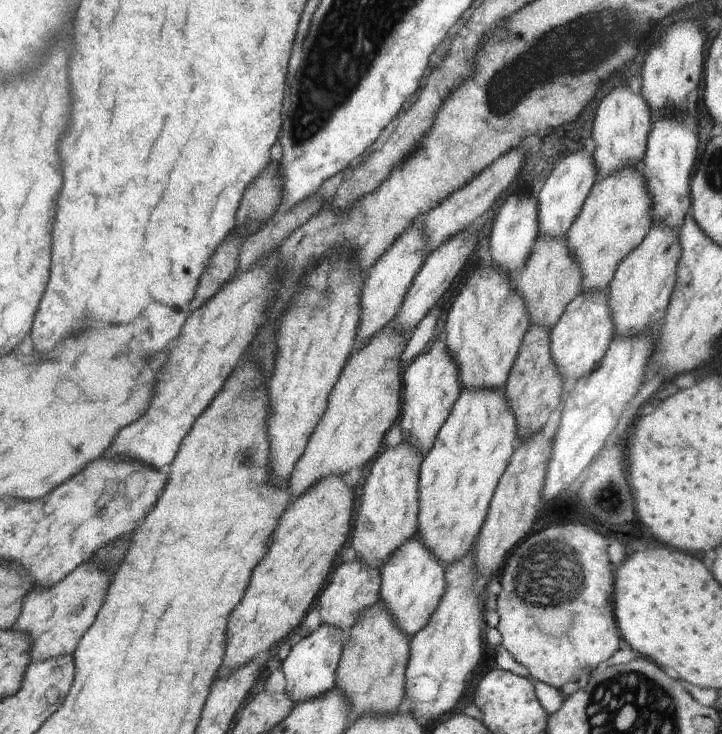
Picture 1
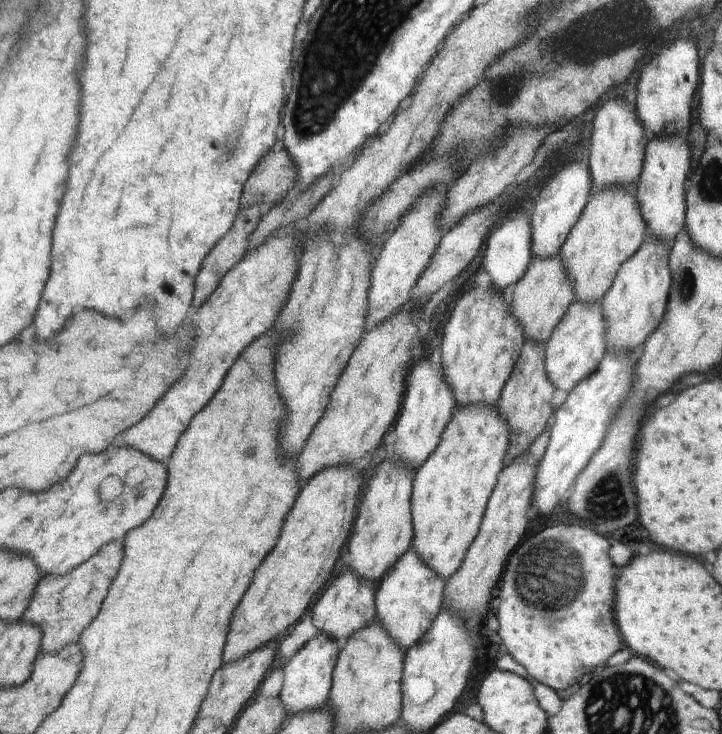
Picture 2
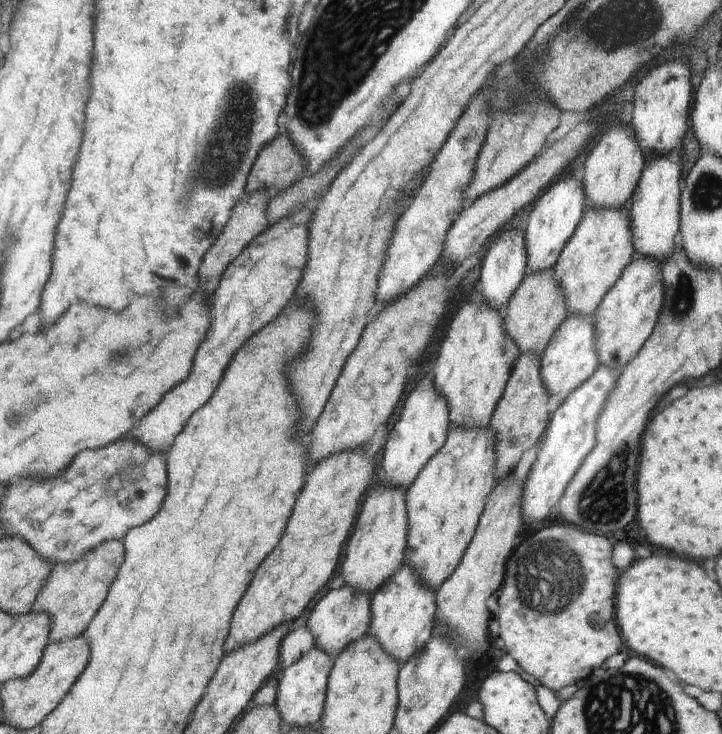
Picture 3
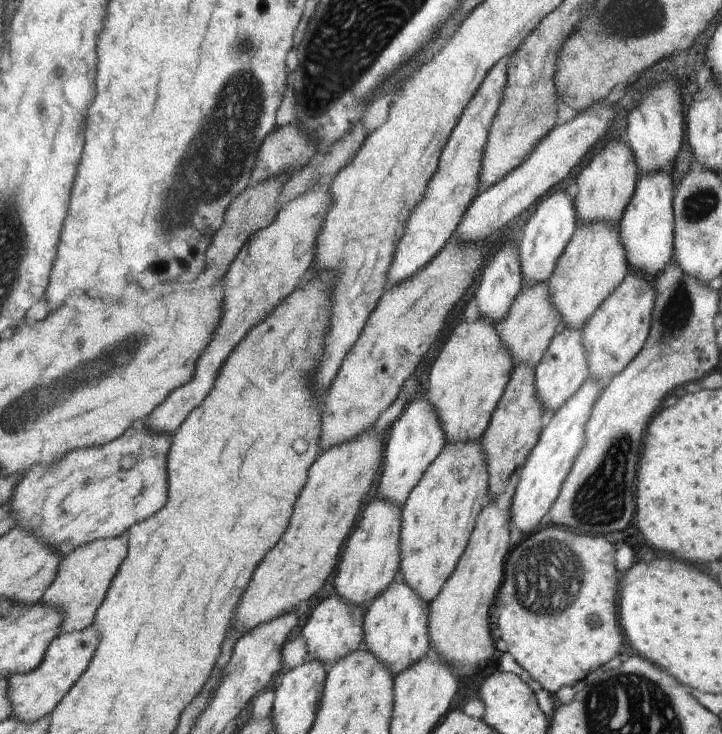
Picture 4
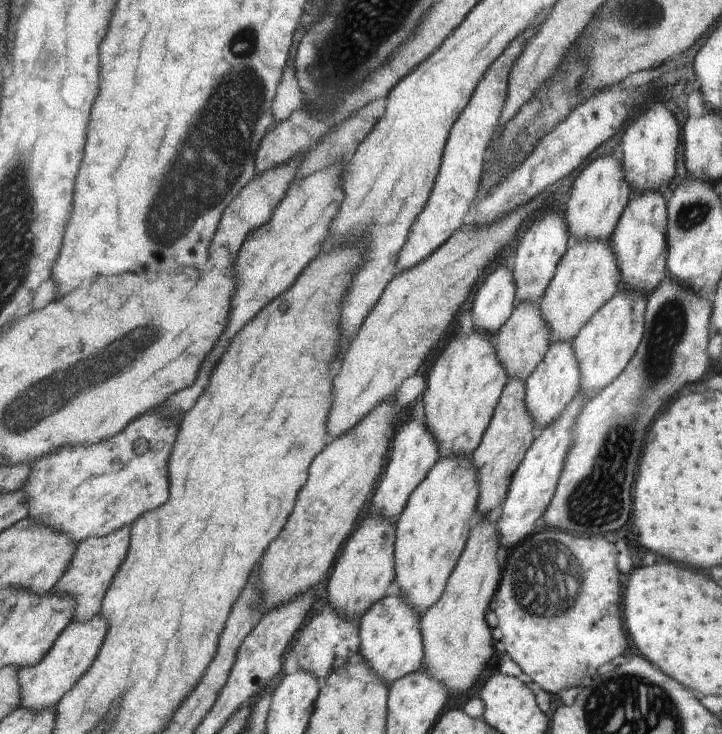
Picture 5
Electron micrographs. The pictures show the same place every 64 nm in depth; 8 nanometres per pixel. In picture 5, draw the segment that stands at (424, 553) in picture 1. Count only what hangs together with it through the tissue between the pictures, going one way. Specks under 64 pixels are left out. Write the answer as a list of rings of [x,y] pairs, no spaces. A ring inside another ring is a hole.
[[[391,591],[372,604],[359,620],[360,650],[359,654],[368,664],[368,668],[384,680],[384,684],[394,684],[396,680],[421,670],[424,666],[424,644],[420,634],[422,615],[416,614],[410,604],[402,600],[402,596]]]

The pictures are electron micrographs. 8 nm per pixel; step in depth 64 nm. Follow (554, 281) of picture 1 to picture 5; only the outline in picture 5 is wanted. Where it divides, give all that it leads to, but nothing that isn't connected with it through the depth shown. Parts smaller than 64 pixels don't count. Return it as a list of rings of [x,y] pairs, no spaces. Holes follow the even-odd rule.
[[[518,301],[512,316],[506,320],[505,324],[502,324],[502,328],[494,336],[494,350],[502,368],[506,370],[508,379],[527,380],[544,359],[550,344],[550,330],[542,318],[540,302],[524,304]]]

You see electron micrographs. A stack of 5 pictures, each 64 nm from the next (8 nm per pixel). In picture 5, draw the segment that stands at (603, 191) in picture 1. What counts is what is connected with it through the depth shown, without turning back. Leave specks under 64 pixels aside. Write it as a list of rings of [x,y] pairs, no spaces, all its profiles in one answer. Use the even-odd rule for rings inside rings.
[[[571,236],[568,247],[540,301],[542,318],[550,330],[550,343],[572,341],[620,286],[620,272],[609,240],[578,240]]]

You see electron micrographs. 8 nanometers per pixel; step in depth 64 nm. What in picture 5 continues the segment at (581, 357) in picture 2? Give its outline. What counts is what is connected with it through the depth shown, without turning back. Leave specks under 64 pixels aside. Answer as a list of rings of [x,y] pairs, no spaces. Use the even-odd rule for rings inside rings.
[[[552,342],[544,359],[526,381],[524,404],[526,404],[526,410],[532,414],[535,430],[556,422],[579,390],[580,368],[578,368],[572,342]]]

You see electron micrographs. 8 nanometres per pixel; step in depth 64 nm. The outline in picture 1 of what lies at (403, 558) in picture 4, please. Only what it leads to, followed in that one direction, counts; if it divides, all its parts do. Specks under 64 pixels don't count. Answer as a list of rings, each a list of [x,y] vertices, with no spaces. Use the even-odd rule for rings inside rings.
[[[504,390],[462,391],[448,418],[436,435],[430,451],[424,456],[419,470],[417,497],[417,536],[426,549],[446,566],[462,560],[471,550],[484,524],[489,504],[499,478],[505,471],[508,458],[517,440],[517,424],[509,409]]]

